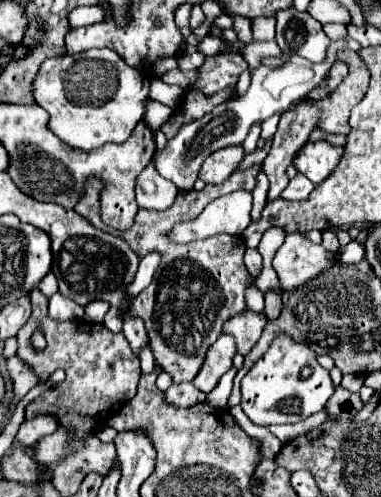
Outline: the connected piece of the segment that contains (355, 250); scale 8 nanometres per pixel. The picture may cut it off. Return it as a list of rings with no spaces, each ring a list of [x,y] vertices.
[[[350,241],[338,255],[336,259],[340,263],[360,263],[364,259],[364,247],[360,241]]]

